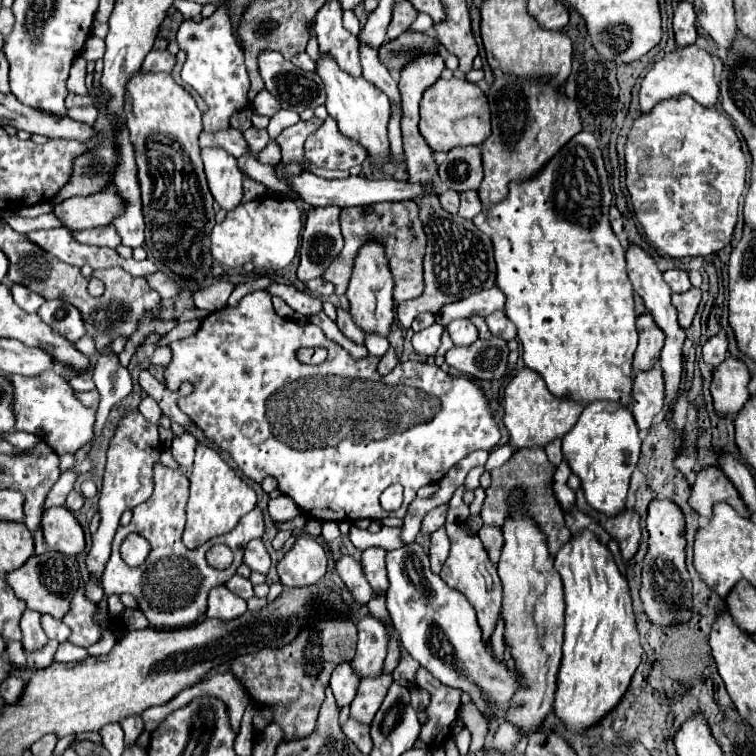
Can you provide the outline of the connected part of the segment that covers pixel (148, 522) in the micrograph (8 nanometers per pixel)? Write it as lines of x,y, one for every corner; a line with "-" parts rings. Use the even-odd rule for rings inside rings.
157,463
153,481
155,481
153,495
145,503
137,505
133,509
131,523
127,527
119,527
115,533
113,553
103,573
103,589
105,595
123,595
123,593
133,595
139,609
147,617
149,625
155,629
191,627
199,623
199,619
205,615
209,591
213,587
225,585
225,581
229,581
235,575
235,569
241,565
245,545
251,539
263,537
265,531
263,515
259,509
253,509
253,513
247,513
247,517
237,523
237,529
233,529
233,533
225,533
225,537
215,537
213,541
207,541
199,549
187,549
181,541
181,535
186,524
185,508
189,499
189,479
181,471
173,471
-
129,533
137,533
151,543
151,553
139,567
129,567
119,557
121,541
125,541
-
217,543
225,543
233,551
233,565
227,569
215,569
205,559
205,553

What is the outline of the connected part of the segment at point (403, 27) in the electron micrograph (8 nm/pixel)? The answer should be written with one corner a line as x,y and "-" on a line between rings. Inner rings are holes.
401,1
401,3
395,3
393,5
393,19
389,23
389,31
387,31
387,37
393,39
393,37
399,37
399,33
407,31
411,27
411,23
417,19
417,9
413,9
411,1

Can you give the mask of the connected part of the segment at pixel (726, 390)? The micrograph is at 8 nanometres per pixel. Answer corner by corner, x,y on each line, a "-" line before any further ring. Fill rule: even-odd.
727,357
717,371
713,371
711,397
717,417
729,417
741,411
749,401
749,371
739,359

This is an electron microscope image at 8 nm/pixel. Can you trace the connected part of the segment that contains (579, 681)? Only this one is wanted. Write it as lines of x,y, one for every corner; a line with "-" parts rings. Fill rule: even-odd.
583,529
579,535
571,537
567,545
563,545
555,557
555,571
561,575
565,589
565,643
561,669
557,675
553,713
571,733
583,733
589,727
597,725
605,713
611,713
619,705
625,691
629,689
635,669
641,663
643,649
639,643
639,633
635,629
627,579
619,573
609,549
601,545
591,531

